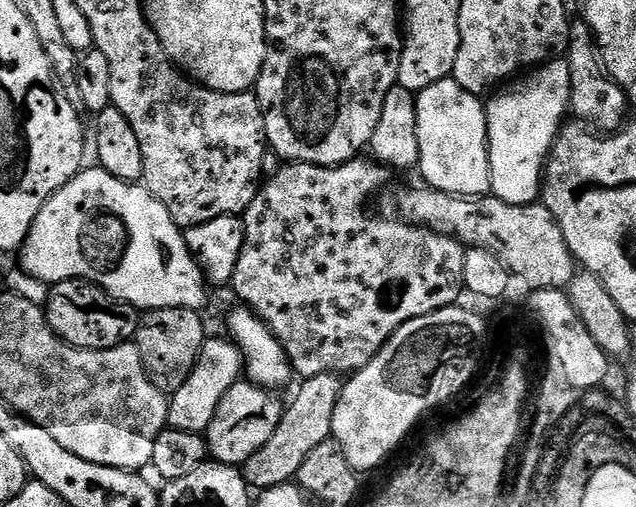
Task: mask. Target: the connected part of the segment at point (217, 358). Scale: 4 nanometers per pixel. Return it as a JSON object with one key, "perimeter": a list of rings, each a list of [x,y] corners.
{"perimeter":[[[207,338],[206,343],[200,349],[200,357],[184,385],[176,389],[174,395],[169,396],[170,408],[168,409],[167,424],[176,431],[197,431],[204,433],[208,425],[212,425],[212,417],[216,417],[216,408],[224,393],[232,389],[243,378],[244,364],[242,352],[229,338]]]}

